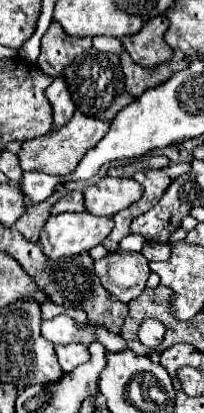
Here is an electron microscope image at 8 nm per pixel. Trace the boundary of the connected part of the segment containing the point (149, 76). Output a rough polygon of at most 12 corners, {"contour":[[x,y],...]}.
{"contour":[[124,51],[120,65],[126,91],[140,97],[146,89],[186,69],[188,61],[170,61],[152,69],[136,65]]}

